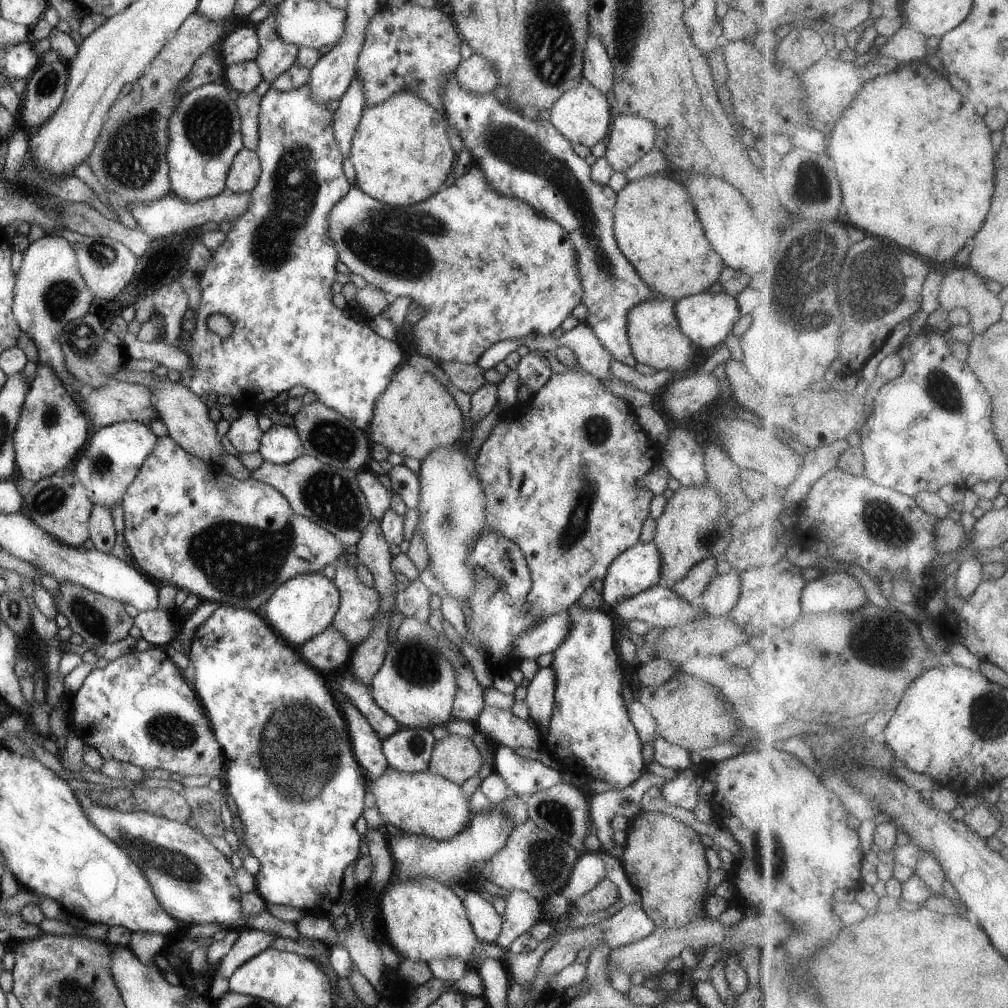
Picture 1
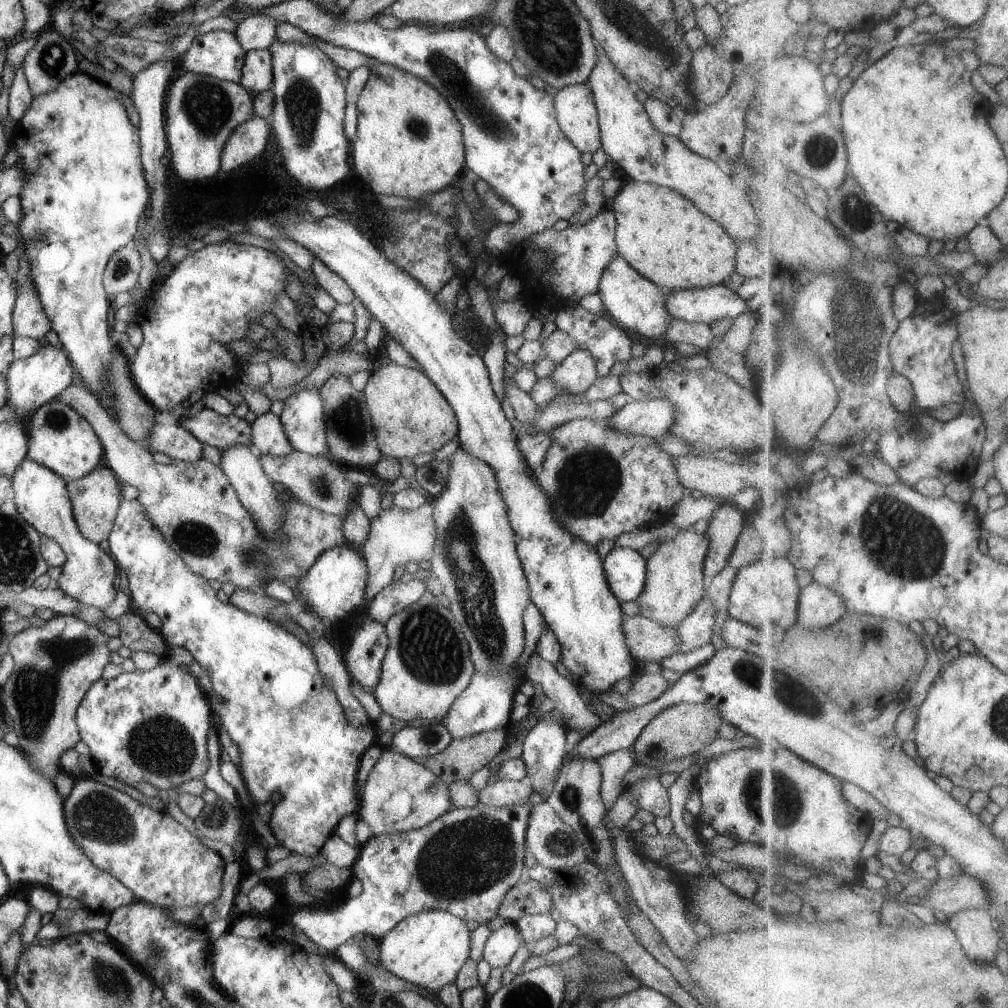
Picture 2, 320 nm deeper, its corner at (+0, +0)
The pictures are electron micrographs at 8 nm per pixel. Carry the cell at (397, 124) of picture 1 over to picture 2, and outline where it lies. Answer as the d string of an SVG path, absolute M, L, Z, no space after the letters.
M378 63L371 68L368 82L357 101L358 126L350 161L354 173L376 196L392 195L423 202L429 194L456 181L465 172L462 125L445 96L424 79L398 68Z

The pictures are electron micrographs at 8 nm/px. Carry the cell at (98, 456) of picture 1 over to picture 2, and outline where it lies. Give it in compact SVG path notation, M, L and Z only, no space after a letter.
M170 411L156 412L155 424L150 431L146 448L152 452L162 452L175 461L195 463L202 459L204 443L188 429L172 421Z

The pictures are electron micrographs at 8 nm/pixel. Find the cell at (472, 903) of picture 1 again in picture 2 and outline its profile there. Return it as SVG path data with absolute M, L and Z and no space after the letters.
M506 922L500 928L491 932L485 942L482 956L492 969L504 969L520 948L520 931L513 923Z

